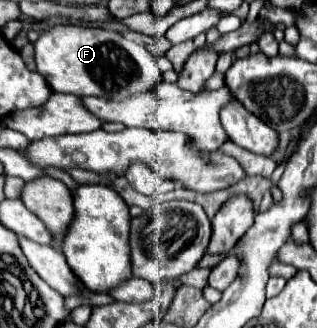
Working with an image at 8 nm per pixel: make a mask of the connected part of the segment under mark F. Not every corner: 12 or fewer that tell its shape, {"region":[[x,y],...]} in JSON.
{"region":[[54,25],[34,41],[52,91],[116,101],[162,81],[116,31]]}

